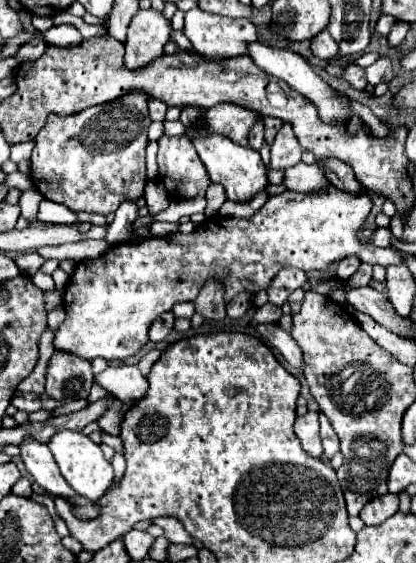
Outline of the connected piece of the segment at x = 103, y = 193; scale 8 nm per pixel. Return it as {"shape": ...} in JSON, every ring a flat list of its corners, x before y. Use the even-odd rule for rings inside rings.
{"shape":[[129,91,125,97,89,107,81,113,69,117,49,117,47,125,35,137,35,149,31,155,31,179,39,193,55,203,61,203,73,211,99,213,109,215,125,201,125,197,143,197,143,189,147,183,145,171,145,147,147,147,147,129,151,125,147,111,149,97,145,93]]}

